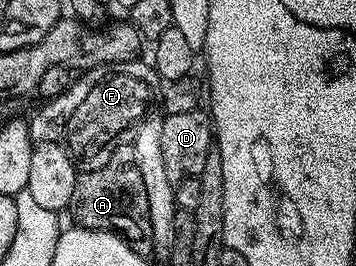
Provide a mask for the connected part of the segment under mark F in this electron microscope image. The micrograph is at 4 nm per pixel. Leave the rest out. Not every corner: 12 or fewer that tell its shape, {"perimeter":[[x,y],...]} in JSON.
{"perimeter":[[147,61],[85,69],[27,119],[33,143],[65,142],[102,168],[116,133],[149,113]]}

